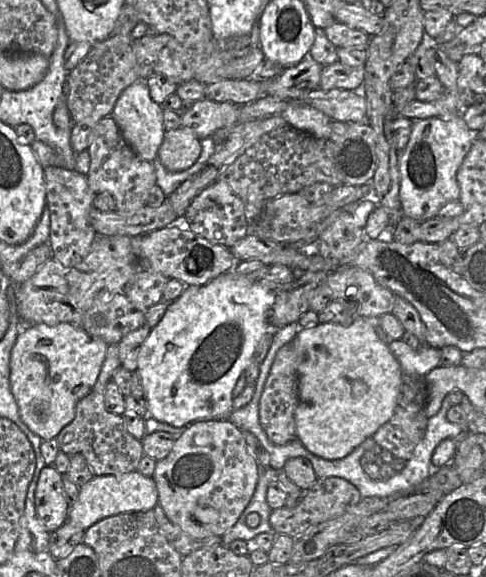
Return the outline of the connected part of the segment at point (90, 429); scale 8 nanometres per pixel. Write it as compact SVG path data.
M118 344L108 345L98 379L92 390L76 406L76 415L55 438L59 451L72 456L81 454L94 476L121 475L136 471L144 456L142 441L134 438L126 428L123 415L109 412L105 406L105 389L120 366Z

